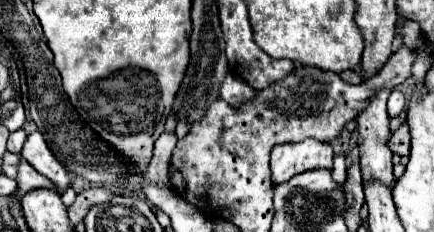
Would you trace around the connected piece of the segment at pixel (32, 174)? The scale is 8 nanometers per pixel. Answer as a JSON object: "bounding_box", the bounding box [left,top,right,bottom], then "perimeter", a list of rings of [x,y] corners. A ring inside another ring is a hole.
{"bounding_box":[16,160,56,192],"perimeter":[[[24,160],[20,162],[20,178],[16,178],[16,180],[18,180],[18,190],[22,190],[22,192],[30,192],[30,190],[38,190],[38,188],[56,190],[54,182],[48,182],[46,176],[32,170],[32,166]]]}

